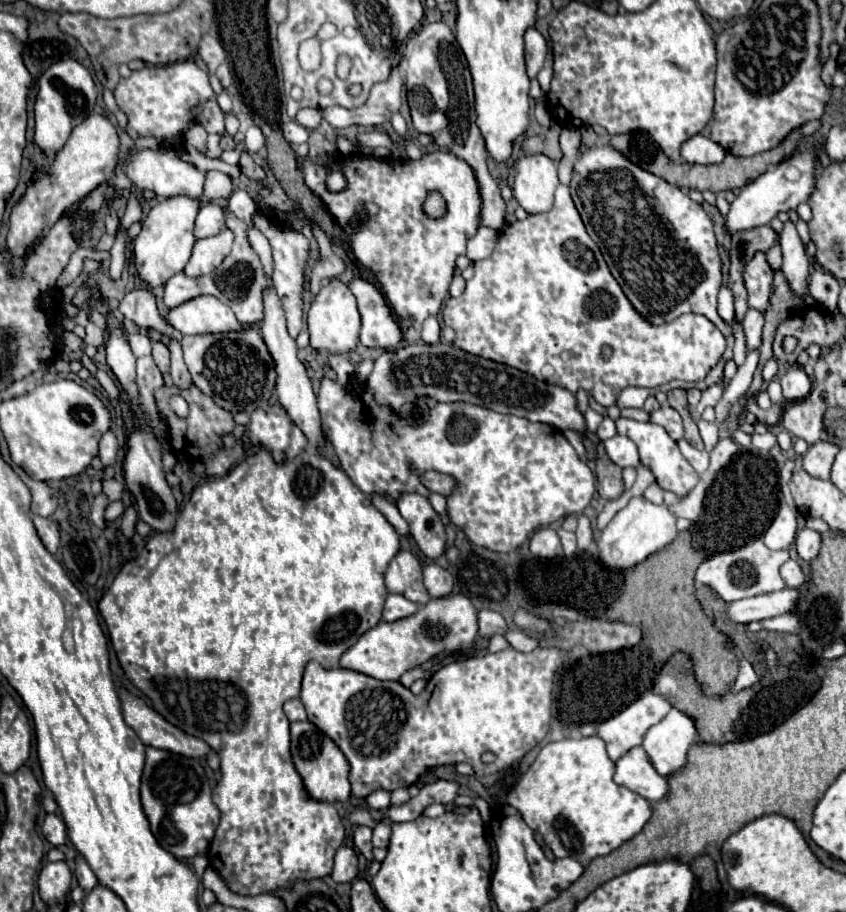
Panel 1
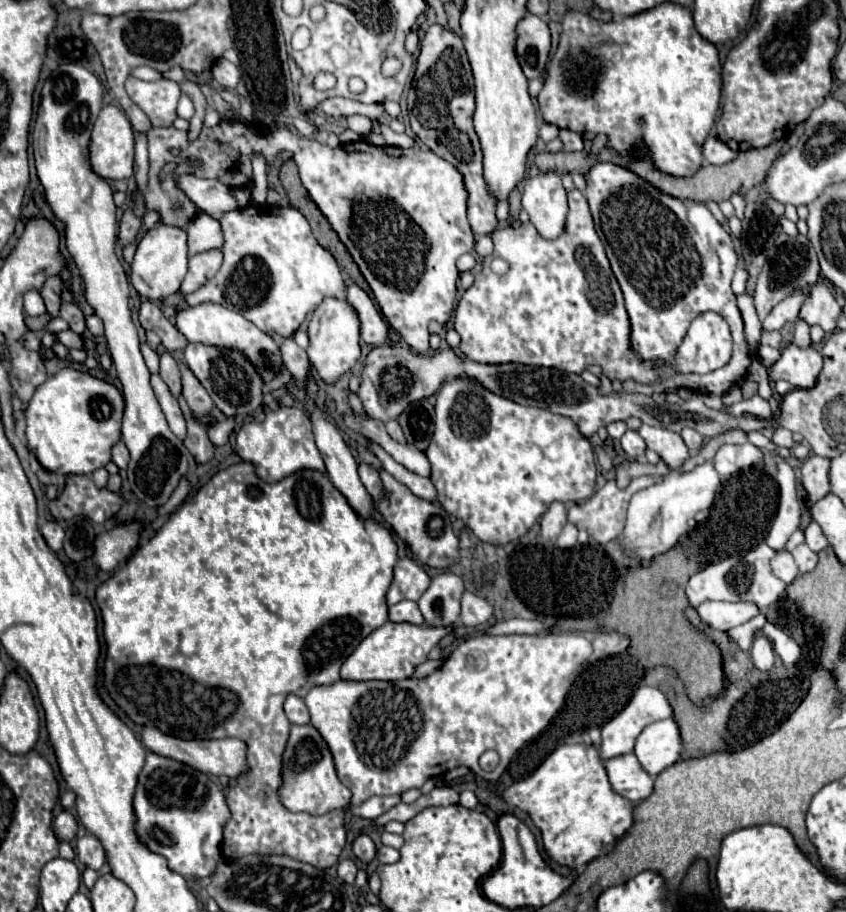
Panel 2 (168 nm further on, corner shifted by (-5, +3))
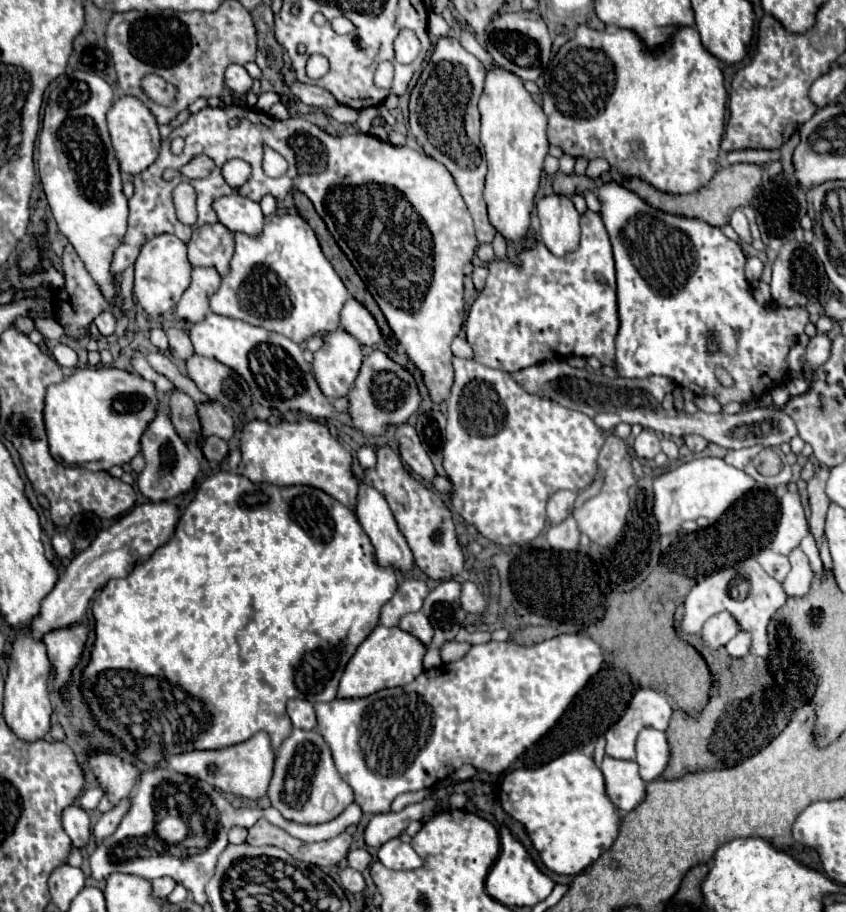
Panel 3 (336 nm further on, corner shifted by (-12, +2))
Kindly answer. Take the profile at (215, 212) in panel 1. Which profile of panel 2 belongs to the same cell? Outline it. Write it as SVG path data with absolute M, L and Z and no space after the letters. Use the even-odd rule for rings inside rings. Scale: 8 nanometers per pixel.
M199 213L187 227L187 247L189 255L205 253L211 249L223 247L223 231L219 221L209 217L207 213Z

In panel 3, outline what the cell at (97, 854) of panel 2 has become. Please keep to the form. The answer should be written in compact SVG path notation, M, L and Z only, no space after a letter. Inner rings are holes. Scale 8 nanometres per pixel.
M124 800L124 802L120 802L114 810L102 814L102 818L96 822L96 826L94 826L94 830L92 830L92 836L94 836L96 846L100 846L108 836L112 836L112 834L116 832L116 828L118 828L122 816L126 814L128 806L130 806L130 800Z

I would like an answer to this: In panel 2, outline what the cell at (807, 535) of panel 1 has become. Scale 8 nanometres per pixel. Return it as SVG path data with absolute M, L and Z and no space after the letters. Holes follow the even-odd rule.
M803 543L803 545L795 547L795 549L791 551L791 555L793 555L795 563L797 563L799 575L811 573L811 571L815 569L815 565L817 565L817 553L813 553L813 551L807 547L807 543Z

